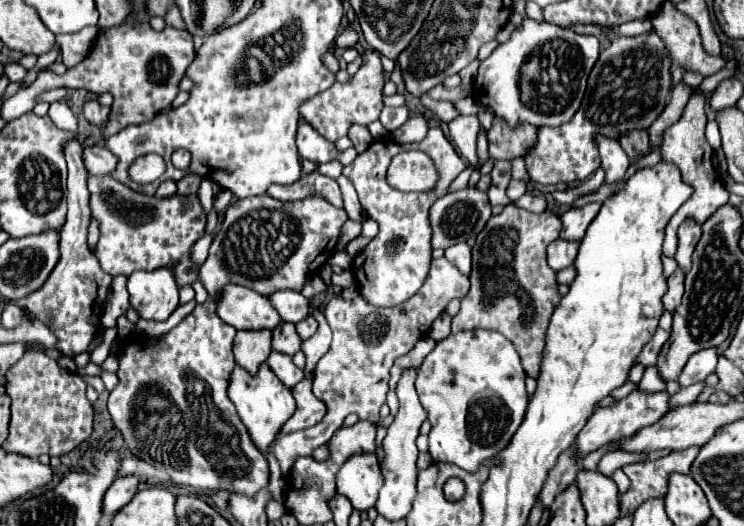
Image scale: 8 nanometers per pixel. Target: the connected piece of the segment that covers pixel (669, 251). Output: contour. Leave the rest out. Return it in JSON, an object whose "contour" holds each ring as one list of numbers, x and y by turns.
{"contour":[[692,91,690,101,684,109,682,119,672,125,666,133,664,133,664,145,662,145,662,159,672,161,674,165,680,167,682,171,682,179,694,187,692,197,676,211,676,215,670,219,670,223,666,225,666,239,664,239,664,255,666,257,674,257,676,253,676,245,678,245,678,237,676,231,680,227,680,223,686,217,694,217,698,223,704,223,712,213,716,213,716,209,720,209,720,205,728,203,728,191,720,179,720,175,716,173,714,165,712,165,712,153,714,149,708,145,706,137,704,137,704,125,706,125,706,115,704,115,704,101,706,95,700,91]]}

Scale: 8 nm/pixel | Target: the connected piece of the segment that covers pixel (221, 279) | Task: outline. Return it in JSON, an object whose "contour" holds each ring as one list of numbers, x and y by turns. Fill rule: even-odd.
{"contour":[[268,195,236,199,226,209,226,217,220,225,220,231,214,235,214,241,210,245,210,255,206,263,200,267,200,279,208,289,210,297,216,297,224,287,224,283,238,283,250,287,254,291,260,291,260,295,264,297,272,295,276,289,300,291,308,275,318,271,330,259,330,253,334,249,332,243,338,243,340,227,346,219,348,219,346,211,324,201,324,197,306,197,304,201,292,201,292,203,284,203]]}

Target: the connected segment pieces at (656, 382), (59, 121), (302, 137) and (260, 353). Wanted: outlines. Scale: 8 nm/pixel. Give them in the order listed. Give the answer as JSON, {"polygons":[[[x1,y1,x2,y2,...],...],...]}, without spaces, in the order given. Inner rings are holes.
{"polygons":[[[646,367,644,377,642,377,642,381,640,381,638,387,640,387,642,391,654,393,654,391,664,391,664,389,666,389,666,383,664,383,662,377,658,375,658,369,656,369,656,367]],[[60,101,50,105,50,119,54,121,54,125,58,125,62,131,70,131,70,133,78,133,78,121,74,117,74,113,70,111,68,105,62,105]],[[302,123,298,127,298,135,296,135,296,145,298,145,298,153,302,159,310,159,314,163,328,163,332,159,338,159,340,163,348,165,358,157,358,151,354,147,350,147,348,151,340,153,336,151,334,143,326,141,324,137,320,137,308,123]],[[248,329,238,331,234,339,234,357,236,363,248,369,248,373,256,373,260,363,268,359,272,351,272,331,270,329]]]}

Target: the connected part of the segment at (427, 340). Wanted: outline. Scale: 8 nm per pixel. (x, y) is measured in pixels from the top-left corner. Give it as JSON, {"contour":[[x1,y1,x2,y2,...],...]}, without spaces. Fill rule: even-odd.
{"contour":[[422,337,406,355,402,355,402,357,398,357,398,359,394,361,394,365,392,365,392,369,390,369,390,389,392,389,392,391,396,389,396,383,398,383,400,375,402,375,402,369,404,369,404,367,408,369,408,367,420,365,422,359,434,349,434,345,436,345,436,341,434,341,432,337]]}

